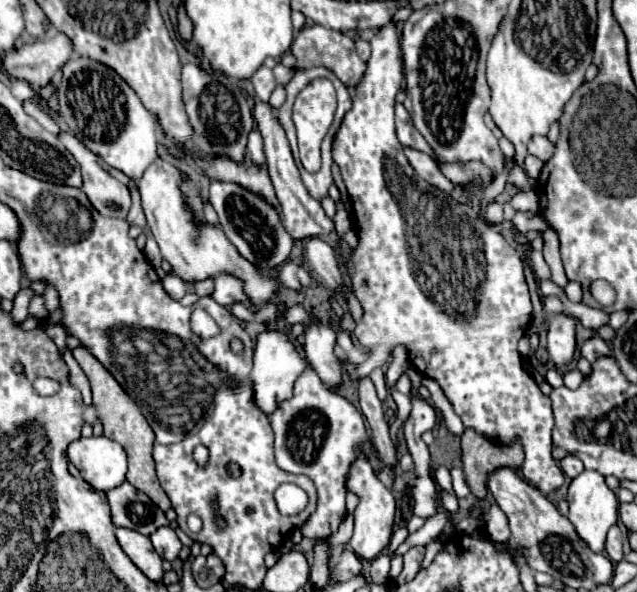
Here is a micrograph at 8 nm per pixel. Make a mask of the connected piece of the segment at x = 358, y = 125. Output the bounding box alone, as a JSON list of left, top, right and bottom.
[333,23,565,495]

